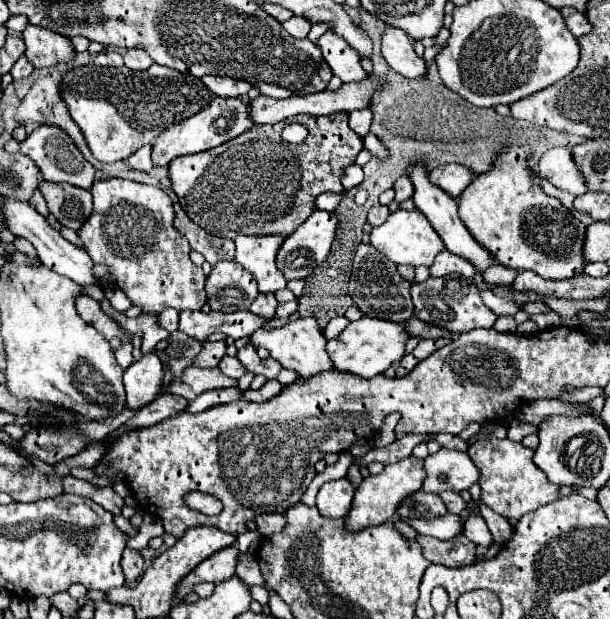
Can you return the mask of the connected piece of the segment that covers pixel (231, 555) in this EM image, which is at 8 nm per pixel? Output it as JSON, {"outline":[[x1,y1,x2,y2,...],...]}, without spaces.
{"outline":[[236,545,224,547,222,551,210,555,210,559,202,561,190,575,186,575,186,579,182,579,182,585,178,585,174,601,180,601,184,595,192,593,190,587,194,587,194,583,204,583,204,581,222,583,222,581,228,581,236,571,238,555,240,555,240,551,238,551]]}

